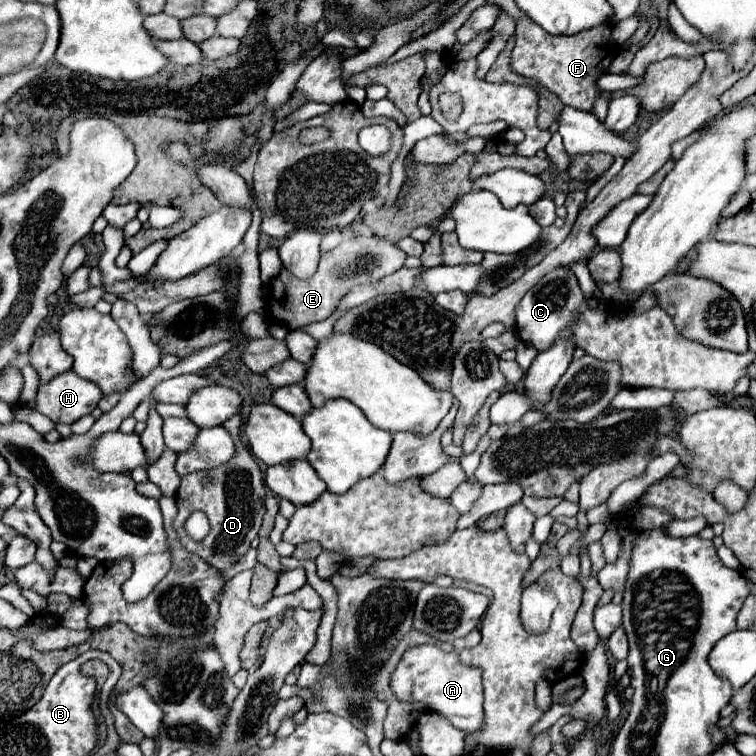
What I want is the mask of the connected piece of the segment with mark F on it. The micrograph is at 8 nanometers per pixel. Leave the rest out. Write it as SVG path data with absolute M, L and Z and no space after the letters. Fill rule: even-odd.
M523 15L515 19L515 29L516 43L511 53L511 66L515 73L535 79L545 89L555 93L565 105L581 111L593 111L597 97L607 95L597 87L597 79L609 71L611 61L621 51L621 45L611 39L609 23L575 35L551 35Z

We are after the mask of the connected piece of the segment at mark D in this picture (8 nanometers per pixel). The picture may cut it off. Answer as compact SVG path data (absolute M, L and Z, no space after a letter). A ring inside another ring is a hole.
M233 415L229 417L221 427L227 429L227 433L231 435L233 443L235 443L235 453L233 457L215 467L215 469L207 469L207 471L195 471L189 473L181 479L181 485L175 493L175 501L179 507L179 513L175 517L175 531L179 533L179 539L183 543L183 547L195 555L199 555L205 563L209 563L211 567L225 571L231 569L251 547L251 541L257 537L259 527L261 527L261 519L265 513L265 483L263 483L263 473L259 463L255 461L255 457L249 453L249 449L245 447L243 439L241 439L241 415ZM193 511L203 511L209 519L211 531L203 541L195 541L191 537L187 537L185 531L185 521L187 515L191 515Z

